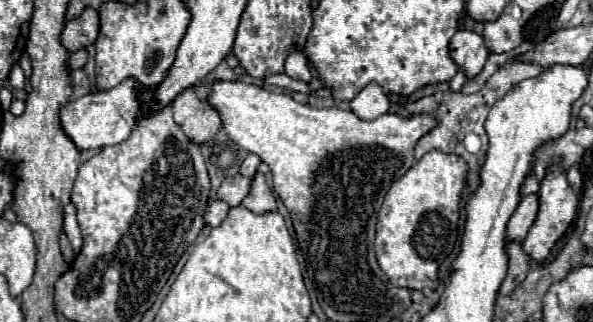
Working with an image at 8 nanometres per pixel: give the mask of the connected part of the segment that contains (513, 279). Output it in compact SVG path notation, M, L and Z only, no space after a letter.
M508 243L506 255L508 255L508 273L500 285L500 291L498 291L500 295L510 295L514 291L514 287L524 281L524 277L528 275L528 269L530 269L530 259L528 259L528 255L524 255L524 251L520 249L518 243Z

